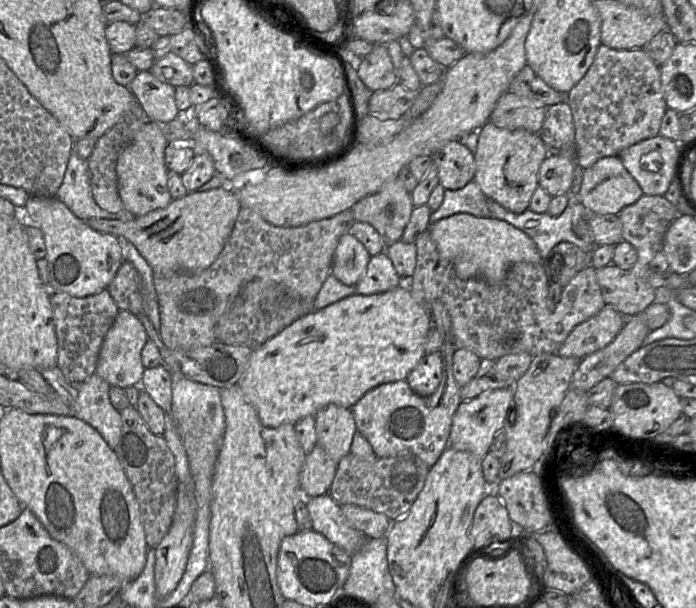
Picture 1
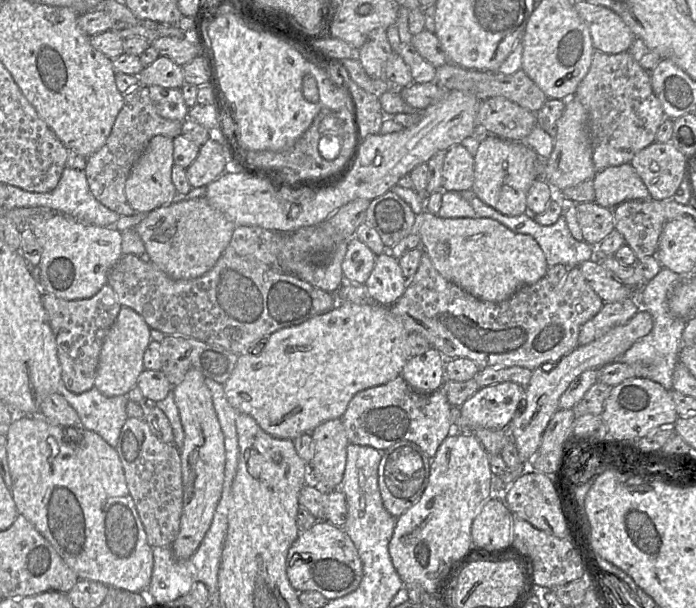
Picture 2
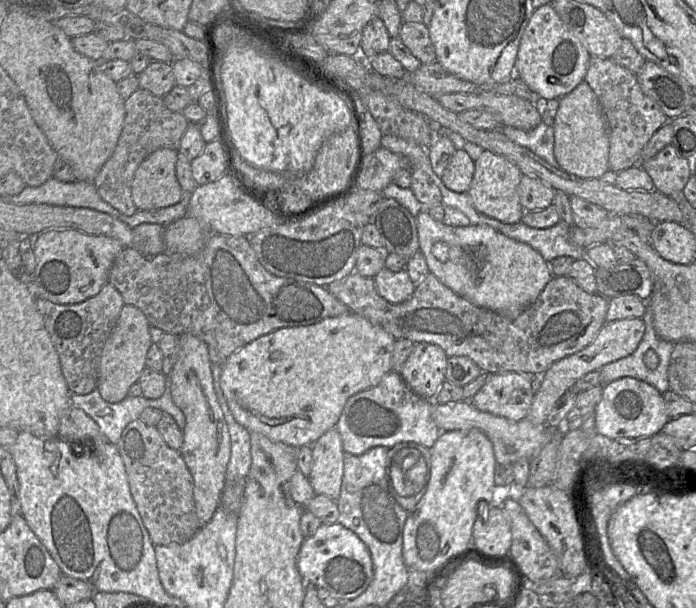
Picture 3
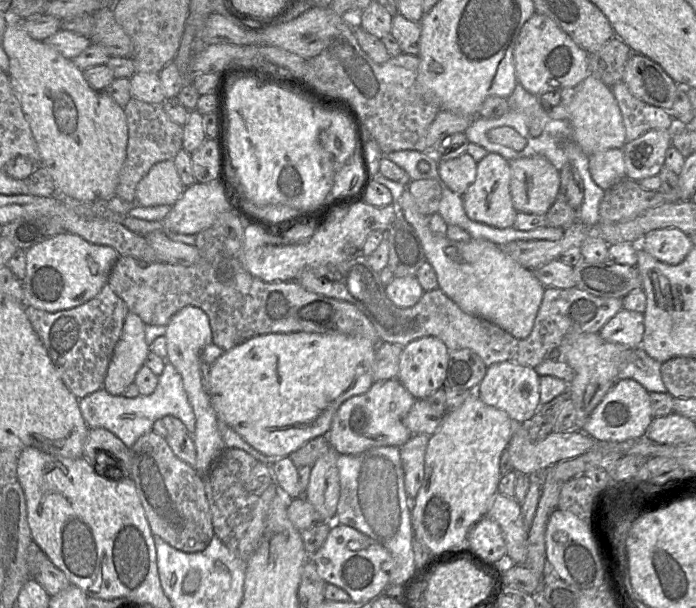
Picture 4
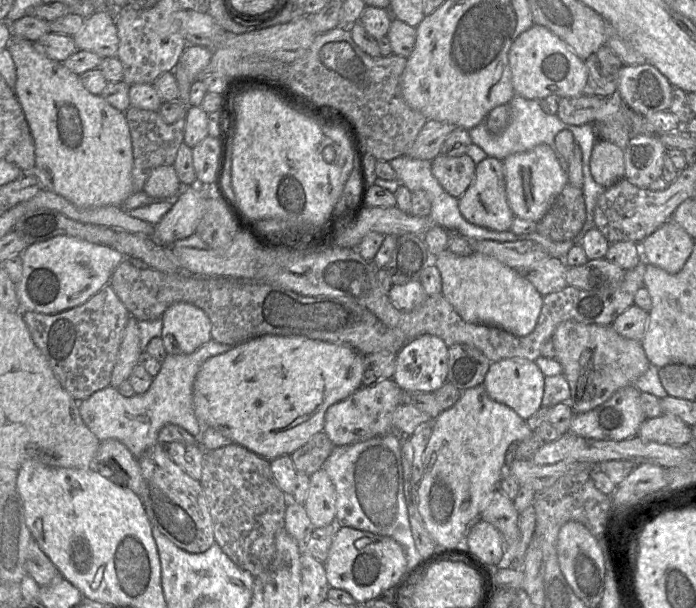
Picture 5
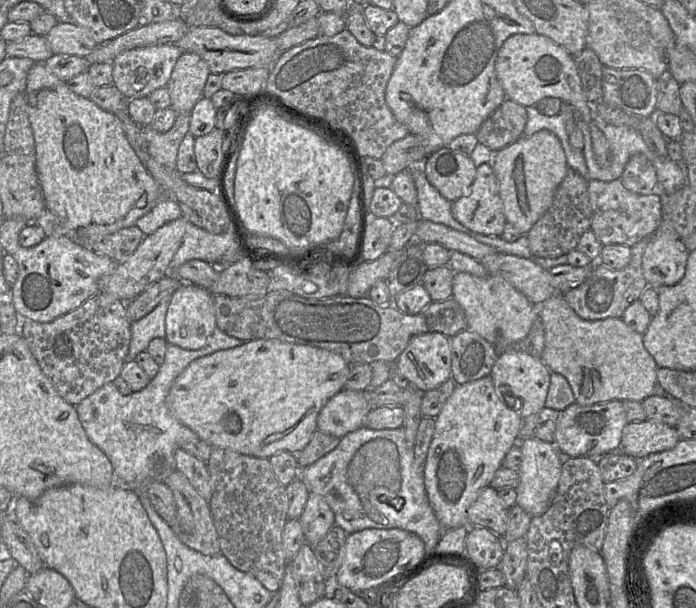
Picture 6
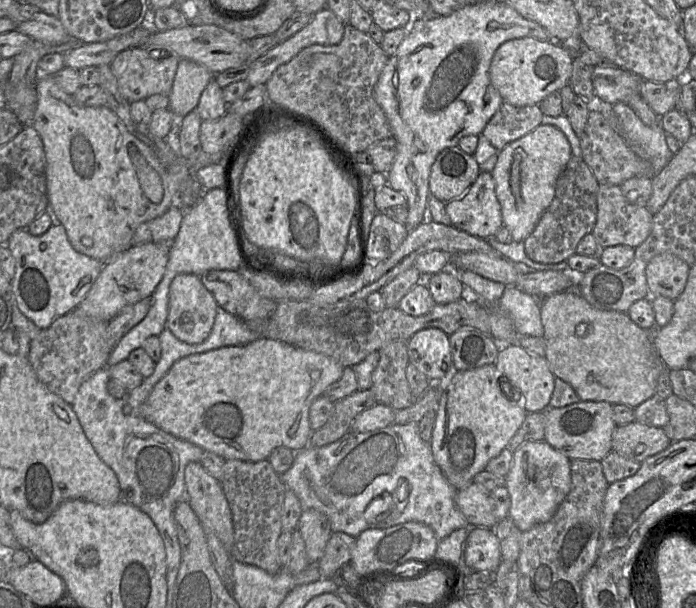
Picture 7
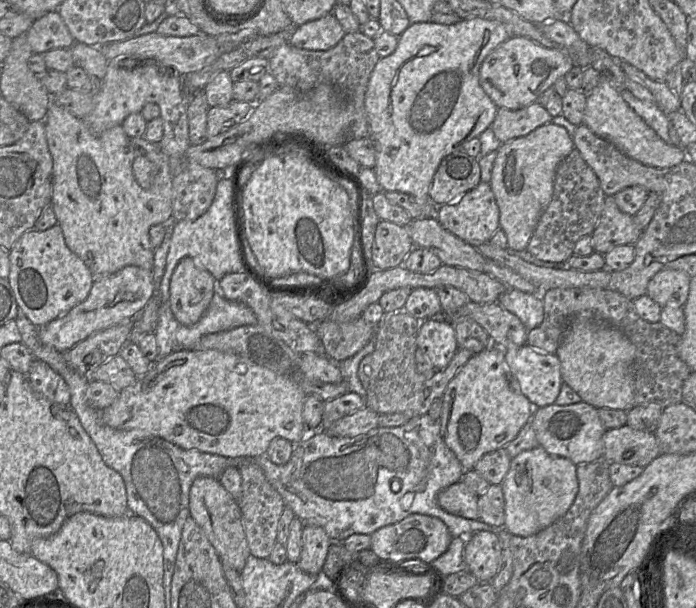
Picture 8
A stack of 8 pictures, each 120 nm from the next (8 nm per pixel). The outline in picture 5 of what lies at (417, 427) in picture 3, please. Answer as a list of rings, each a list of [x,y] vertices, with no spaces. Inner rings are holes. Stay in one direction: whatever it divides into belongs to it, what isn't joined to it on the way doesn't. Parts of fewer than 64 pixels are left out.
[[[392,378],[382,379],[370,386],[361,386],[347,398],[328,407],[323,431],[335,446],[348,445],[396,433],[391,417],[401,403],[403,403],[403,390]]]

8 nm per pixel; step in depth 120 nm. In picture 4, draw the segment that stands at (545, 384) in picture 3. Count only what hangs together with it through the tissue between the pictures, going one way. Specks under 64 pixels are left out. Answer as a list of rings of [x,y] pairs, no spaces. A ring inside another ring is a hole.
[[[621,309],[600,329],[600,337],[629,348],[641,346],[644,333],[643,313]]]

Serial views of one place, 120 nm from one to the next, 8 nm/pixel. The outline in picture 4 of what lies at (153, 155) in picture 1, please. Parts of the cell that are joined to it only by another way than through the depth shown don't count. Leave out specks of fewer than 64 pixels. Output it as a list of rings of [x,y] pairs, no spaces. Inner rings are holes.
[[[174,160],[156,163],[139,181],[136,187],[136,202],[144,207],[173,206],[182,196],[183,184]]]

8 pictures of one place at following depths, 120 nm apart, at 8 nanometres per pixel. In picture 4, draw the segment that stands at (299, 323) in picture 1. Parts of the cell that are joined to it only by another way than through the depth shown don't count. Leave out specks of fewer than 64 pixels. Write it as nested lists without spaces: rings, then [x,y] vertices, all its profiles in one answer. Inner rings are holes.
[[[269,333],[252,337],[231,350],[224,352],[209,367],[208,391],[211,397],[212,406],[215,410],[218,424],[224,421],[236,433],[238,433],[249,445],[266,456],[276,456],[278,458],[289,457],[309,441],[327,436],[330,431],[332,419],[341,404],[347,399],[365,394],[373,385],[373,363],[375,361],[376,349],[379,342],[374,342],[368,338],[360,336],[346,335],[342,333]]]

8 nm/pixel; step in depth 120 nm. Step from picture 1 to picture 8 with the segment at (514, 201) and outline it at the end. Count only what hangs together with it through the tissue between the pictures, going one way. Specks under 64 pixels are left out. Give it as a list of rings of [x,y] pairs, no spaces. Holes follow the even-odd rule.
[[[481,181],[454,202],[437,207],[435,217],[443,228],[474,247],[487,243],[500,228],[499,208],[490,183]]]

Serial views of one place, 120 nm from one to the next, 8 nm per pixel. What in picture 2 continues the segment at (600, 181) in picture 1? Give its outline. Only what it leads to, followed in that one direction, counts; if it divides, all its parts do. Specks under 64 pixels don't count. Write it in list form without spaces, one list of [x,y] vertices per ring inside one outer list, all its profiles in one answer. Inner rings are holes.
[[[630,163],[598,171],[592,181],[594,202],[606,208],[613,209],[628,200],[651,198],[646,185]]]

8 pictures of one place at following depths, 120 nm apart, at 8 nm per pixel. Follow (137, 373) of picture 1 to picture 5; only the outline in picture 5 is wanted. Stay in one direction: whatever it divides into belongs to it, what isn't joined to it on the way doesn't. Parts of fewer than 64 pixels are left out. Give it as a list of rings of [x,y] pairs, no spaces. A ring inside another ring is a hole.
[[[130,316],[126,325],[124,337],[111,373],[110,385],[115,388],[123,381],[128,380],[133,368],[139,364],[139,356],[142,350],[138,323],[138,319]]]

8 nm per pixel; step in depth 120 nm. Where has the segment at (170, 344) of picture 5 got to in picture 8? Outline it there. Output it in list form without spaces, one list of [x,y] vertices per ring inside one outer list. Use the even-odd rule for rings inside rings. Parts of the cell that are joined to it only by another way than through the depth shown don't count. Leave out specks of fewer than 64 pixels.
[[[191,257],[178,263],[170,280],[168,302],[182,325],[193,326],[200,321],[217,290],[217,282]]]

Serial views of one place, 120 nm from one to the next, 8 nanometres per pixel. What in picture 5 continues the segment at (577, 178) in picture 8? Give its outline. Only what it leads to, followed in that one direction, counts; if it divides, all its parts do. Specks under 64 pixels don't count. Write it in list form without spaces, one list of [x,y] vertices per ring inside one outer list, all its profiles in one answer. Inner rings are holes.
[[[567,183],[536,232],[555,242],[575,241],[582,235],[586,217],[583,189]]]

